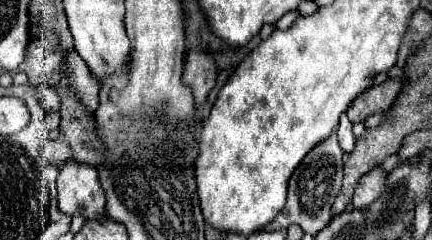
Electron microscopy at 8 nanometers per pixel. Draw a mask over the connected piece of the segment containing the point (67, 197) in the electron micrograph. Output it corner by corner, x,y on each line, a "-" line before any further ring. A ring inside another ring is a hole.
67,160
57,182
59,210
73,216
81,214
85,220
99,220
105,216
105,190
99,182
99,172
77,160

